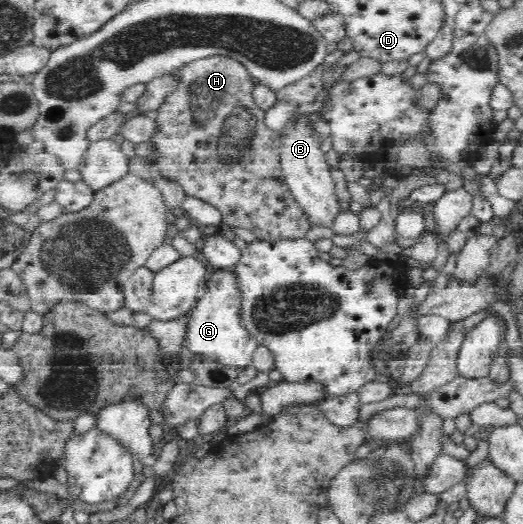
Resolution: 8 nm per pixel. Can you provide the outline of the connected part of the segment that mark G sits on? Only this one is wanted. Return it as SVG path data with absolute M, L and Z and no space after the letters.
M232 270L211 273L204 283L197 304L189 314L185 334L185 344L189 351L238 370L252 365L253 356L260 345L243 324L242 302L241 283Z

